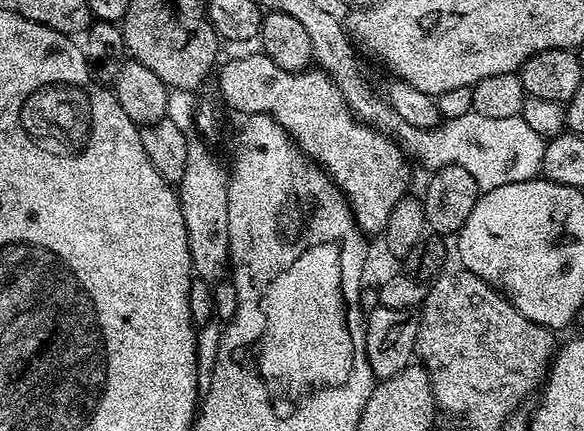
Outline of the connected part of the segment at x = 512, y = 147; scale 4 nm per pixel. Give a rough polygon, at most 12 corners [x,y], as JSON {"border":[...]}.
{"border":[[477,112],[390,135],[428,170],[462,166],[481,193],[541,175],[546,141]]}

